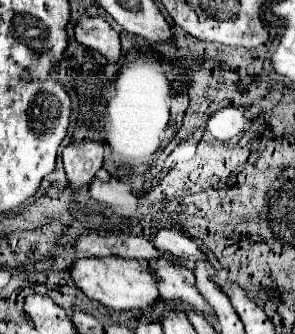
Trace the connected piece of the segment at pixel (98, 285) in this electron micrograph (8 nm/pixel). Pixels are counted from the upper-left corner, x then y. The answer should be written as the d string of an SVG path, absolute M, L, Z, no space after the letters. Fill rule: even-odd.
M80 258L76 260L74 268L70 270L76 286L92 300L98 300L110 310L122 312L122 310L132 310L132 312L148 312L156 302L160 302L160 292L158 292L158 276L146 262L138 260L122 260L122 258Z

